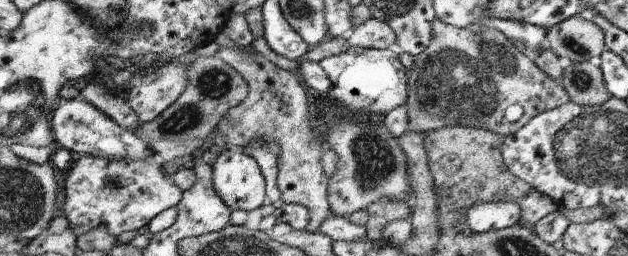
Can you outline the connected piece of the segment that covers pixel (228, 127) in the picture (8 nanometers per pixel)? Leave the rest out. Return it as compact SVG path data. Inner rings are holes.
M252 46L221 47L216 57L233 66L247 82L247 97L238 106L231 108L216 126L215 132L221 132L228 145L242 148L264 136L272 137L281 146L280 175L277 179L281 189L281 202L294 202L309 210L309 221L304 231L319 232L319 226L332 214L327 192L329 178L321 163L321 153L325 147L321 134L310 128L308 120L308 98L297 77L264 57Z

